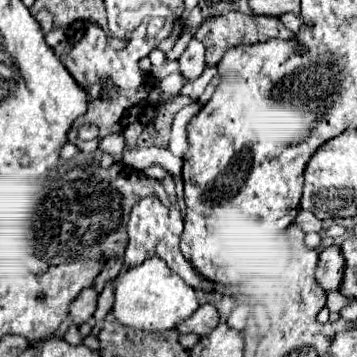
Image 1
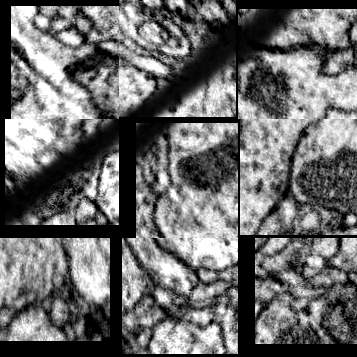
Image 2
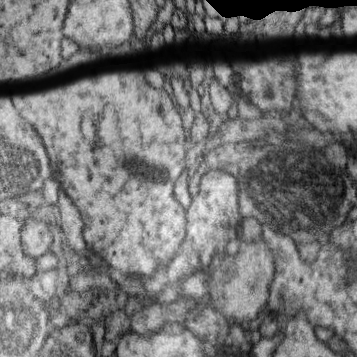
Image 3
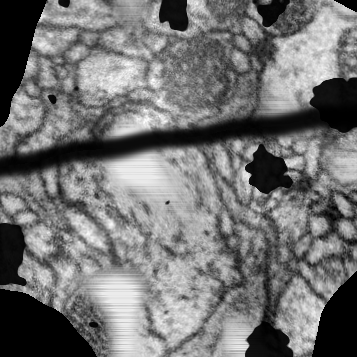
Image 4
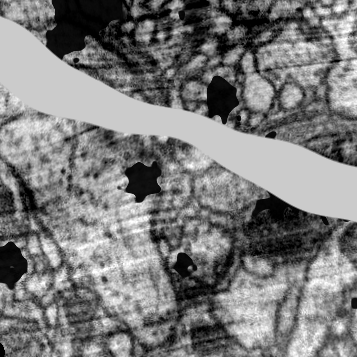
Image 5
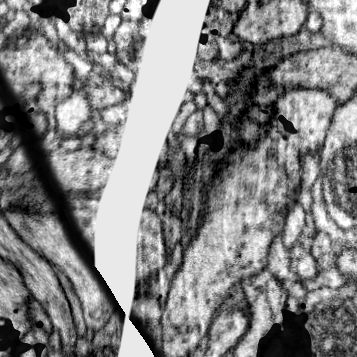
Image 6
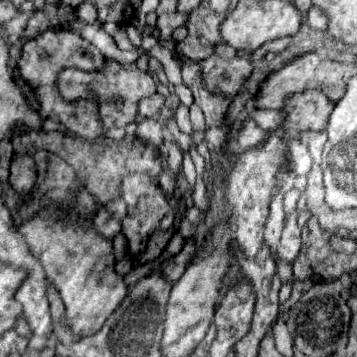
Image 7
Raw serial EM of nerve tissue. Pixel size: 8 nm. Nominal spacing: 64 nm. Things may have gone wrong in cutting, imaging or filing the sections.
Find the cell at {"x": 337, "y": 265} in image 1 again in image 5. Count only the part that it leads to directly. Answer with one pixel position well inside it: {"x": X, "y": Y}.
{"x": 36, "y": 284}

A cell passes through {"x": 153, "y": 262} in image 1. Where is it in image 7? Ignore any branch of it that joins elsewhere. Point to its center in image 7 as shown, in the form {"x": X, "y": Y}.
{"x": 81, "y": 264}

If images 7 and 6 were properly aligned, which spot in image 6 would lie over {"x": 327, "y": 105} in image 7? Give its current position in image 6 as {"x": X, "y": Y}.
{"x": 323, "y": 106}

